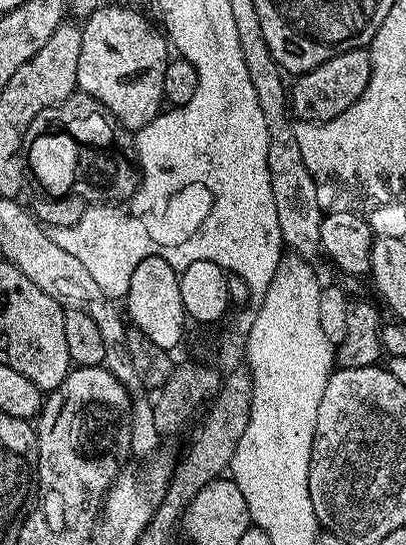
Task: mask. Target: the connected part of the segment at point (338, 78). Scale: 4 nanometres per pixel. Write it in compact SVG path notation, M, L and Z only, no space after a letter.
M369 49L349 50L340 56L332 56L324 64L312 68L307 74L301 75L298 82L288 94L288 106L295 119L303 122L331 122L340 112L348 112L356 100L368 88L370 79L370 52Z

